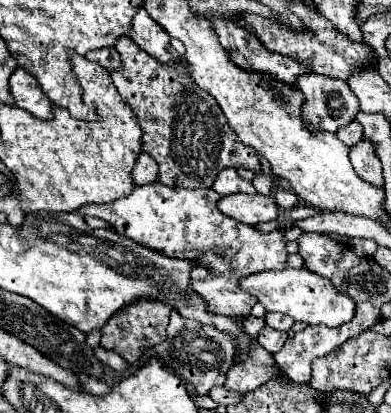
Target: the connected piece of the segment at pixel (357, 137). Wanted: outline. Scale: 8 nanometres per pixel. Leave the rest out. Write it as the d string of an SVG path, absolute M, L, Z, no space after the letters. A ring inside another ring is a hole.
M351 121L347 127L343 127L341 131L337 131L337 137L341 141L345 141L345 145L353 147L357 145L361 139L363 139L363 131L361 131L361 125L357 121Z

